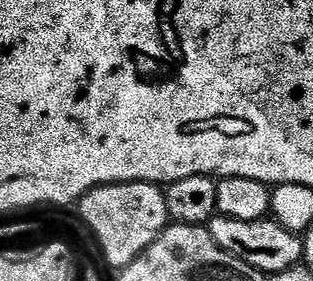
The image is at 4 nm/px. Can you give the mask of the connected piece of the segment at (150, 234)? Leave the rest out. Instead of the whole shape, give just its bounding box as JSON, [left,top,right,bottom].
[83,182,169,263]

